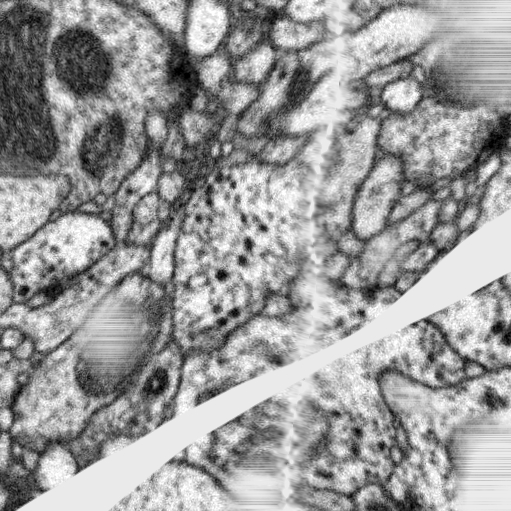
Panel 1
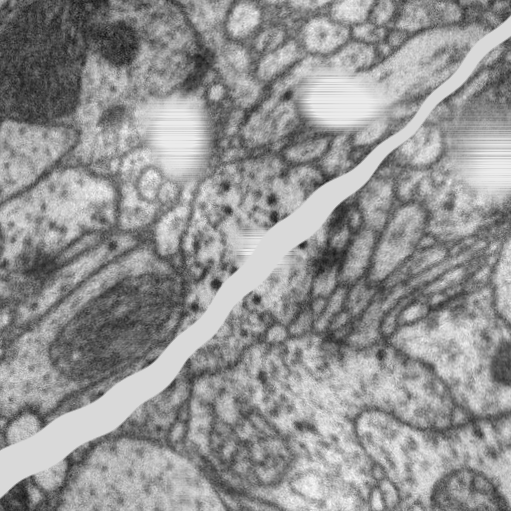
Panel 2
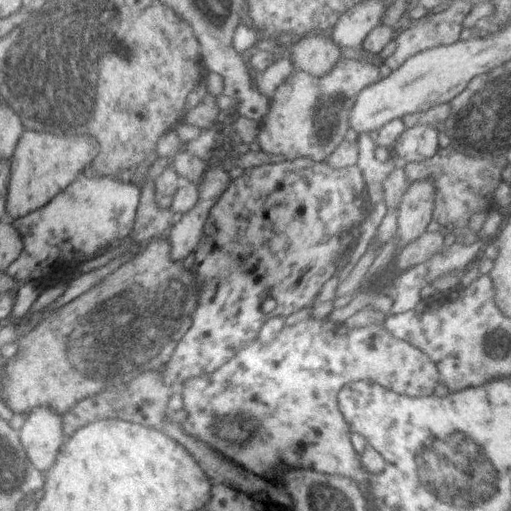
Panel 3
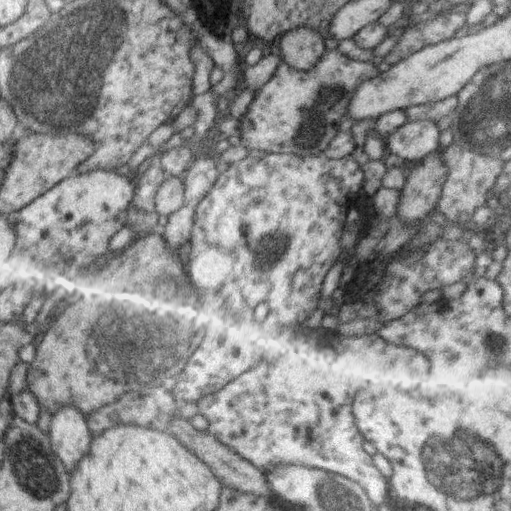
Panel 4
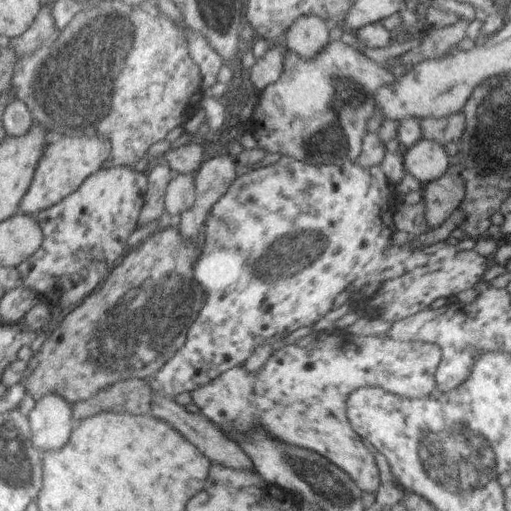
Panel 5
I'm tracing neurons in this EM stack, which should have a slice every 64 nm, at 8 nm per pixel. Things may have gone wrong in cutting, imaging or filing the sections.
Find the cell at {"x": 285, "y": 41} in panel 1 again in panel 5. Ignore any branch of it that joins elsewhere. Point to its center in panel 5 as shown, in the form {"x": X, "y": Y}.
{"x": 307, "y": 36}

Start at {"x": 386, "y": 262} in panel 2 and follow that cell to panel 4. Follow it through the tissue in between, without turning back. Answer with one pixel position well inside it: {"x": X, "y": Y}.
{"x": 424, "y": 183}

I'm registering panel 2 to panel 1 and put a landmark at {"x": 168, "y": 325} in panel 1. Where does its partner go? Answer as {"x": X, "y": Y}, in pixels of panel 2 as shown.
{"x": 169, "y": 310}

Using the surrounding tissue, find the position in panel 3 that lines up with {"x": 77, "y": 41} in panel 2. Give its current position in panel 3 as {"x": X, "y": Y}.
{"x": 88, "y": 48}

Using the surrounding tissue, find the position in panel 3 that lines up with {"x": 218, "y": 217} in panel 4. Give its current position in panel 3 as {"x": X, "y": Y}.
{"x": 235, "y": 217}

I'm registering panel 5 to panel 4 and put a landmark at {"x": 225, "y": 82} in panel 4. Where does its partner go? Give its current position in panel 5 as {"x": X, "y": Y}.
{"x": 233, "y": 81}

